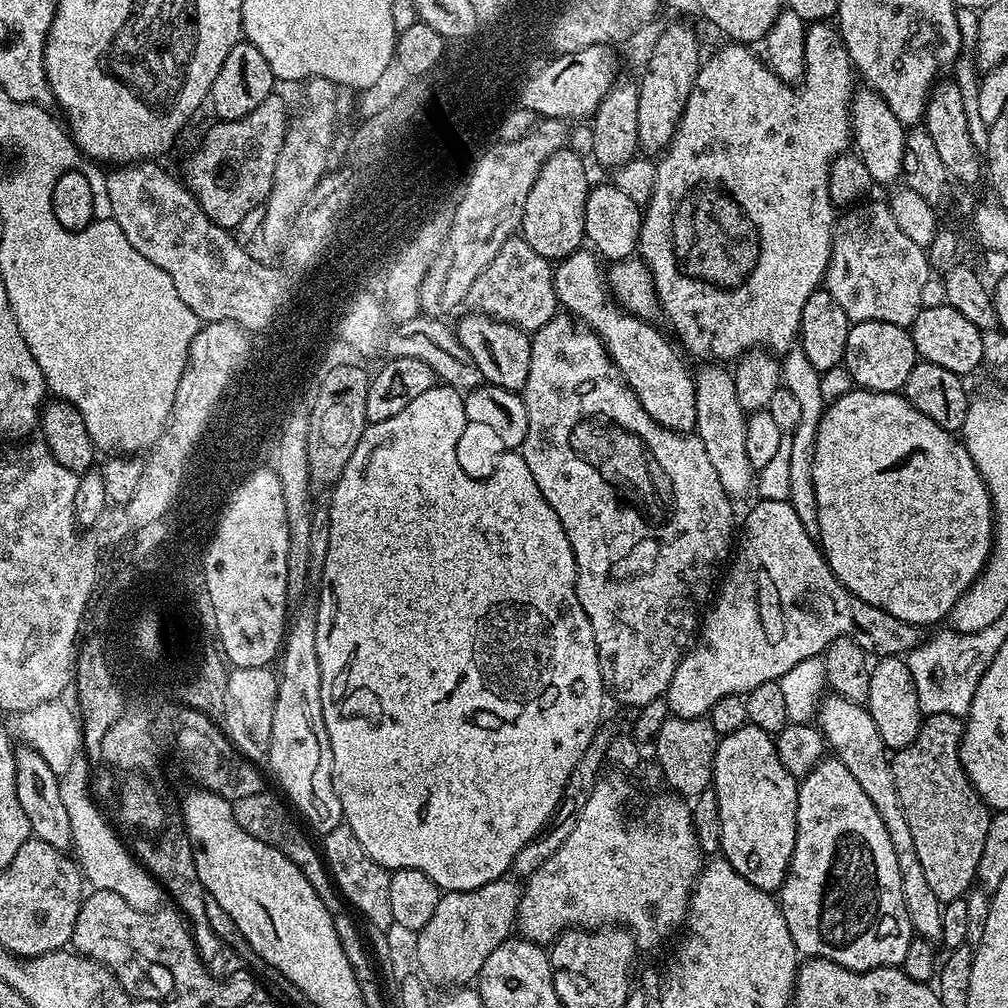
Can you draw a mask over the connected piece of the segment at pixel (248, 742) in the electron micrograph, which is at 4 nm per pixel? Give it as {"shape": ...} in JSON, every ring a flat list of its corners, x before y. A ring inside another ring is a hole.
{"shape":[[271,667,232,668,226,682,225,734,249,762,267,761,270,750,270,730,274,730,274,702,278,676]]}

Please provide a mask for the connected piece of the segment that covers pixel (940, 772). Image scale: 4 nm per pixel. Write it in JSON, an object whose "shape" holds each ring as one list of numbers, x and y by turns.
{"shape":[[925,715,914,742,891,757,898,802,902,802,906,822,910,822,918,862,922,862,930,890,934,890,942,902,964,896,977,883,978,858,982,858,986,830,990,830,993,818,960,764,962,737,964,720,961,717]]}

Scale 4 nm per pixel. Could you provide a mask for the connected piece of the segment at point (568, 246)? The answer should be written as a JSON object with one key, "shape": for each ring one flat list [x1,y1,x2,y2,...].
{"shape":[[565,146,555,152,538,170,534,178,534,186,530,186,530,194,526,194,526,206,520,219,519,231,522,238,538,254,542,254,550,262,559,262,564,257,581,251,585,243,584,207,588,197,590,181,584,173,581,153]]}

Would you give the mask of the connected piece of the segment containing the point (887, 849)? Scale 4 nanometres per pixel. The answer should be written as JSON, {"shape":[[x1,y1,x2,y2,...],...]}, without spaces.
{"shape":[[820,759,799,781,796,845,788,877,778,890,778,903,801,957,829,960,855,972,904,963,906,946,910,946,914,933,902,898,898,858,894,846,890,846,890,834,886,834,886,826,878,818,878,810,874,810,862,786,858,786,840,760]]}

